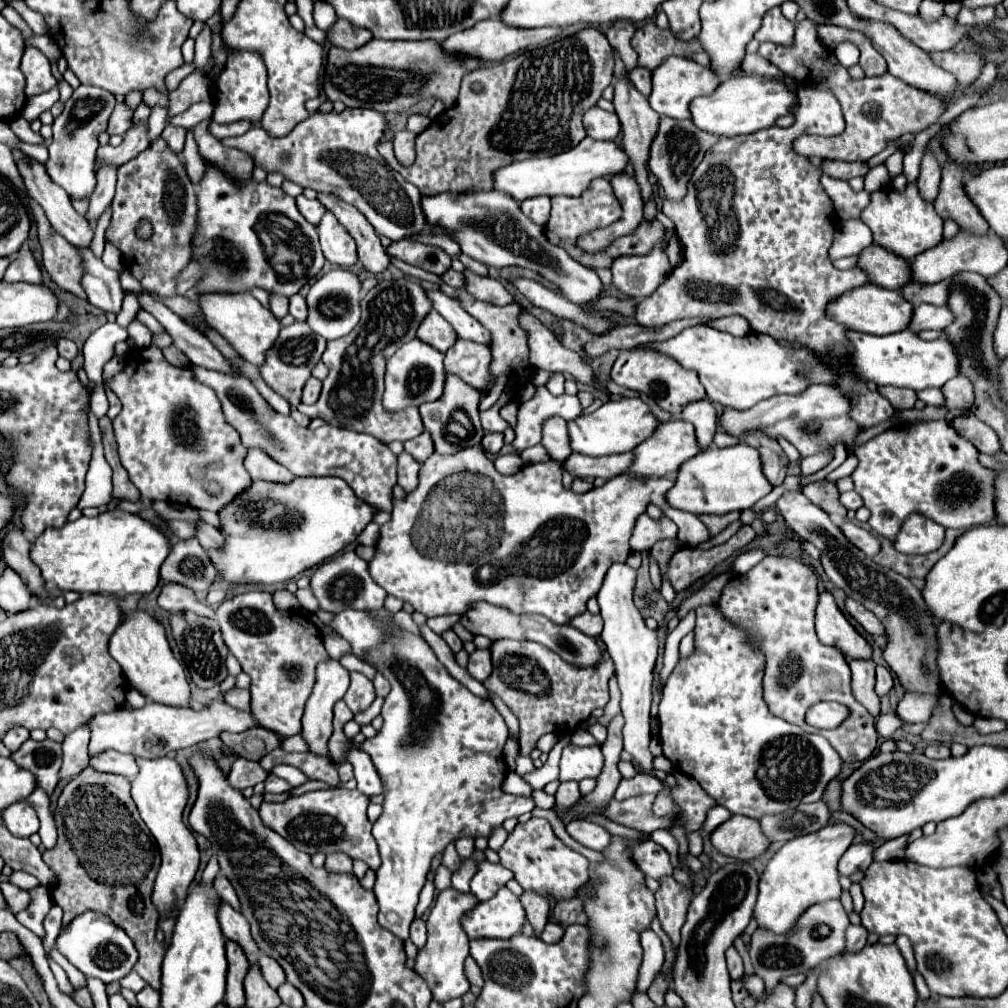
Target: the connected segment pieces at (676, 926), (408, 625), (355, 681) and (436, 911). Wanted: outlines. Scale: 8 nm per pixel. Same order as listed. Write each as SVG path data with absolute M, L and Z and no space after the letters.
M667 876L661 880L661 888L655 892L657 900L657 920L665 934L671 938L673 950L679 948L679 930L685 922L685 914L691 902L691 890L683 888L673 880L673 876Z
M397 612L395 616L393 616L393 620L395 620L395 624L397 626L401 626L403 630L407 630L407 632L411 632L411 634L415 634L415 636L421 636L419 634L419 626L413 622L413 618L411 618L411 614L407 614L407 612Z
M351 672L351 684L349 684L349 690L343 696L343 700L353 714L367 710L371 706L371 702L375 700L373 682L361 672Z
M449 886L447 890L441 890L431 906L429 918L427 918L427 944L419 950L417 954L417 964L415 964L415 972L421 974L421 978L425 978L425 982L429 984L433 998L443 1004L451 998L463 996L469 990L469 982L465 976L465 958L469 956L469 938L467 934L463 934L463 926L461 926L461 918L463 914L467 914L467 910L475 908L479 900L475 900L475 896L471 892L459 892L453 886Z

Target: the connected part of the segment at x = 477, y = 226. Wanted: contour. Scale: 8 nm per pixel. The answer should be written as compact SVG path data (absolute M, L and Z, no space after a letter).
M495 190L473 194L437 194L423 196L421 206L427 216L427 222L443 226L447 234L451 234L451 238L459 242L463 254L487 266L519 266L533 270L543 280L551 282L573 304L591 304L605 290L595 270L581 266L565 250L549 244L549 240L543 234L543 228L533 224L527 216L523 216L519 204L507 194Z

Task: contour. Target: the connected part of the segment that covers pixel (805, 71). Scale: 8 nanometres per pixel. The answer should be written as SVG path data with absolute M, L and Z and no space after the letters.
M801 20L797 22L797 32L795 32L795 44L791 48L777 46L777 44L761 44L759 54L767 58L771 64L775 64L781 72L785 72L789 78L795 80L799 86L815 86L823 90L831 90L835 98L839 100L845 116L847 128L833 138L823 138L823 136L811 136L803 134L795 138L793 150L801 156L819 156L823 160L847 160L847 162L867 162L871 156L879 154L891 140L897 140L899 136L907 132L921 132L935 124L939 116L947 110L941 102L935 104L921 104L921 102L911 102L911 94L903 90L901 80L893 80L891 74L875 76L875 78L861 78L855 80L849 76L849 72L837 64L831 62L831 50L819 40L817 28L811 20Z

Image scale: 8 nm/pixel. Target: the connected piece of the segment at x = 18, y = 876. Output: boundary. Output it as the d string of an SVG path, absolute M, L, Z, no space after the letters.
M22 870L13 872L9 880L11 880L15 886L23 888L23 890L29 890L29 888L34 888L35 886L40 885L37 878Z

